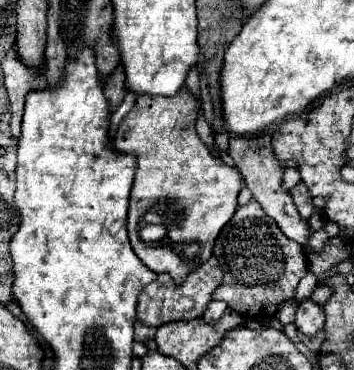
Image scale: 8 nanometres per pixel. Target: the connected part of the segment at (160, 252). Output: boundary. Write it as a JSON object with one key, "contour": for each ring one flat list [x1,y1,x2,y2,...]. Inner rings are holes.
{"contour":[[182,87,174,97,152,97,138,95,132,111,120,121,120,127,114,135,114,147,122,153,134,153,138,167,134,175,134,185,130,193,128,207,128,237,134,253,142,259,142,263,154,273,170,273,176,281,182,281,192,269,200,263,206,263,212,257,212,245,220,233,220,229,230,221,238,207,238,193,242,189,242,175,236,167,230,167,216,159,198,137,194,125,198,119,200,103,198,99],[148,215,158,217,158,223,164,223,166,235,156,243,144,243,138,235,138,225]]}

